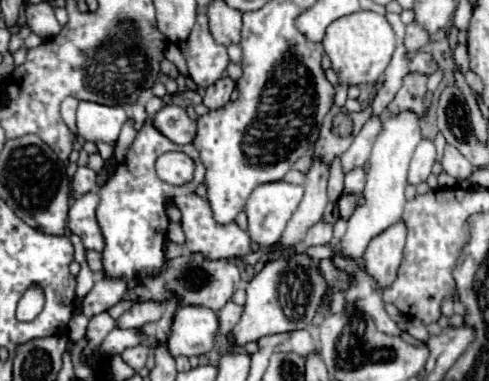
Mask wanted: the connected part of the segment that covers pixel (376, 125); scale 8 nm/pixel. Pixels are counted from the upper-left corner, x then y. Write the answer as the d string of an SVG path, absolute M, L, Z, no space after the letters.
M370 117L366 121L366 125L362 127L362 131L354 137L352 145L348 147L348 151L342 155L342 171L348 173L352 171L354 167L364 167L366 161L370 159L370 153L372 153L372 145L374 145L374 139L378 135L378 129L380 129L380 119L378 117Z

